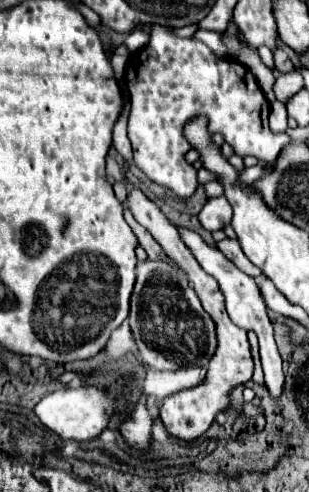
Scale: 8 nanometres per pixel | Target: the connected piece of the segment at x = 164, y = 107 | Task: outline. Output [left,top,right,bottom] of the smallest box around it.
[125,25,291,197]

